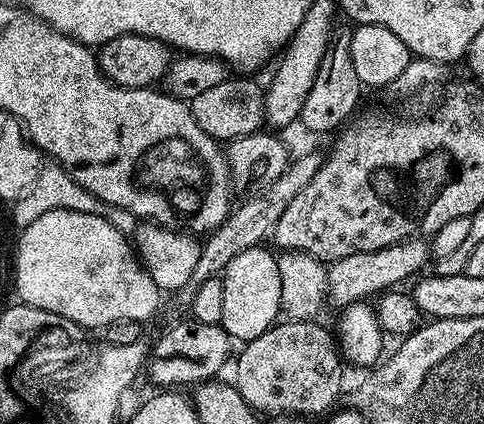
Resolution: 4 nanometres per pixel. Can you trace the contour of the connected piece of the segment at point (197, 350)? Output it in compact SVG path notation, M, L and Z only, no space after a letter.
M190 318L187 319L187 324L178 324L175 326L175 328L170 328L167 330L166 333L163 334L162 337L159 338L158 341L155 342L155 344L152 344L152 351L149 353L148 356L148 372L150 368L150 380L154 384L154 386L161 386L163 389L170 390L173 389L175 386L182 386L178 384L190 384L189 386L197 386L203 382L210 382L215 379L214 376L217 374L218 371L221 370L222 367L226 364L226 359L230 356L230 347L232 347L232 341L230 338L230 335L225 332L225 330L222 329L221 324L205 324L204 322L200 322L199 320Z

